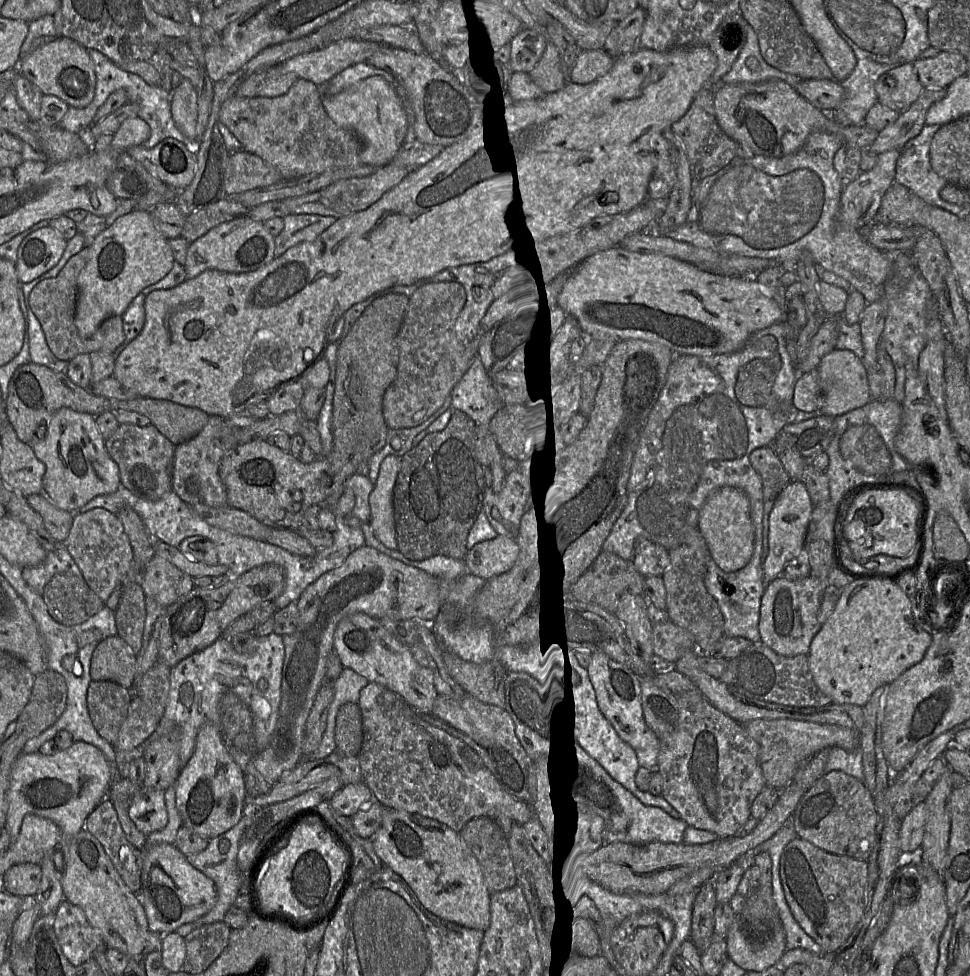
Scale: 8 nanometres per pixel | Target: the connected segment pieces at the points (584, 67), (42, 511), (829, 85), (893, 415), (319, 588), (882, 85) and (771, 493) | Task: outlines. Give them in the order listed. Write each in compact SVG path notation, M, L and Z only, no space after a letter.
M603 49L582 51L572 67L569 82L585 85L607 74L614 58Z
M42 493L29 495L26 500L41 515L46 530L55 541L64 543L69 535L74 513L57 508Z
M801 79L795 90L821 110L833 110L843 100L845 92L835 79Z
M871 399L864 406L853 409L837 423L835 433L842 436L854 424L867 423L876 428L891 455L891 470L899 472L910 469L907 461L896 451L894 441L901 424L902 407L894 399Z
M365 544L350 553L339 567L322 574L303 591L297 601L299 618L296 631L283 635L285 658L276 727L268 746L252 756L243 769L247 796L268 793L284 772L305 759L306 721L326 681L327 663L334 652L334 632L338 623L354 613L364 613L378 620L387 617L432 622L441 609L440 583L438 577Z
M913 63L890 69L875 84L877 102L900 113L917 100L923 89Z
M772 444L753 450L750 454L750 462L762 479L764 502L775 500L791 478Z

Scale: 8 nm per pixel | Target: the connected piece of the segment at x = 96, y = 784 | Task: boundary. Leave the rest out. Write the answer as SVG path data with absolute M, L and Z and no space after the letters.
M75 741L70 747L52 755L39 751L21 753L15 760L10 785L7 791L8 809L5 828L10 844L19 834L23 817L35 814L53 821L67 837L85 829L84 823L94 808L107 797L109 788L116 778L114 764L92 744Z

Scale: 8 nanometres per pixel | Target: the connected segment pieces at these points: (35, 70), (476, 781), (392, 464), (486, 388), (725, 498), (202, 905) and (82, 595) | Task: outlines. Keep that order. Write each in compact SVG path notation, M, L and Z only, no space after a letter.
M57 37L53 41L32 50L20 59L18 69L43 94L54 95L70 107L84 108L94 98L96 87L94 63L87 48L71 38Z
M369 682L360 692L358 706L362 714L364 736L357 756L363 782L371 789L373 801L380 802L385 808L435 819L456 832L460 832L471 819L493 819L498 813L507 814L521 826L531 819L531 805L506 792L473 748L423 720L399 694L378 683Z
M388 455L380 465L378 479L369 495L370 520L374 536L387 548L397 549L394 515L394 486L401 467L401 457Z
M476 356L451 392L451 405L467 414L476 424L488 425L496 412L504 405L499 392L492 385L481 360Z
M722 487L713 491L700 510L700 530L712 559L725 572L736 572L744 568L754 552L755 529L750 516L747 495L734 487Z
M156 844L142 850L141 888L139 892L148 927L165 935L183 924L208 913L217 901L214 882L193 867L186 856L174 845Z
M71 574L54 575L44 587L42 598L51 617L65 626L81 624L105 606L83 576Z

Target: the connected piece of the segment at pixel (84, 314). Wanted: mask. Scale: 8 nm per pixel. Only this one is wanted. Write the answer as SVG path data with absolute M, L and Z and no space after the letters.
M135 208L118 217L96 236L90 246L87 262L77 278L74 323L79 335L84 339L90 338L104 320L112 316L122 316L144 288L157 283L170 272L174 260L168 239L156 228L148 209Z

